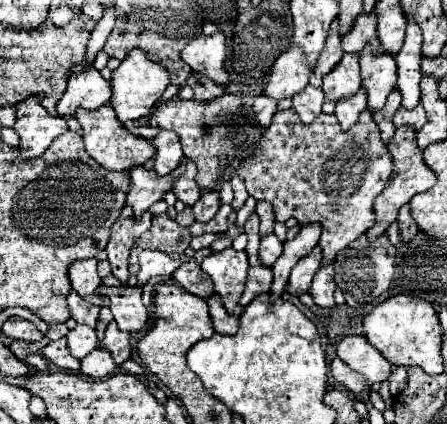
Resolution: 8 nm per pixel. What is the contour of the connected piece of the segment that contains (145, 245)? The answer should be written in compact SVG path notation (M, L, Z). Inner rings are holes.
M160 214L152 218L150 230L136 242L136 250L132 250L130 256L130 276L132 268L136 266L138 248L140 250L160 250L160 252L184 252L190 246L190 230L180 226L174 218L168 214Z

